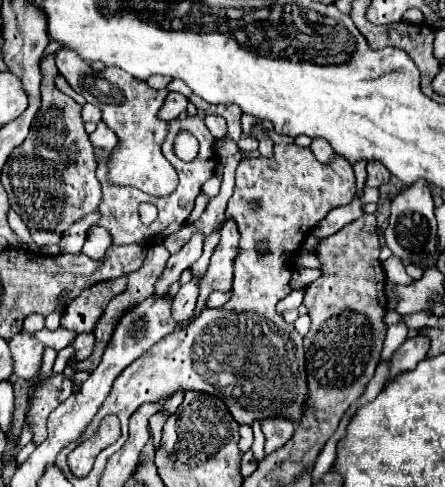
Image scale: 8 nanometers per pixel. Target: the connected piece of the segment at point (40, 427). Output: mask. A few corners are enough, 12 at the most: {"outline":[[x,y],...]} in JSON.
{"outline":[[65,374],[43,378],[29,396],[33,442],[47,438],[49,414],[73,394]]}

